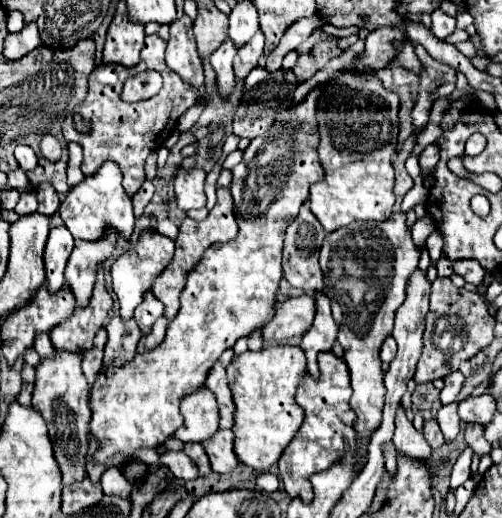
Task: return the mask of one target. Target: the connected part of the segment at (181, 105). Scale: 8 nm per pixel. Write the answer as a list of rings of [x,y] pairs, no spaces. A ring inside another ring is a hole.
[[[149,35],[145,39],[145,47],[141,51],[141,61],[137,67],[129,69],[123,65],[105,65],[105,63],[97,65],[95,71],[91,73],[85,101],[75,106],[73,110],[74,113],[83,115],[87,121],[91,121],[91,135],[81,135],[73,129],[73,114],[68,113],[63,121],[63,137],[83,147],[83,163],[81,163],[83,175],[89,177],[101,167],[101,163],[113,161],[119,165],[123,173],[123,189],[127,191],[129,197],[133,197],[145,181],[143,165],[147,155],[165,143],[165,139],[173,133],[179,117],[189,107],[197,105],[201,99],[199,91],[191,91],[191,87],[187,87],[187,83],[183,83],[183,79],[179,79],[179,75],[175,75],[175,71],[167,67],[163,55],[165,55],[165,41],[159,39],[157,35]],[[147,69],[161,73],[163,89],[147,101],[139,101],[139,103],[119,101],[123,83],[129,77]]]

